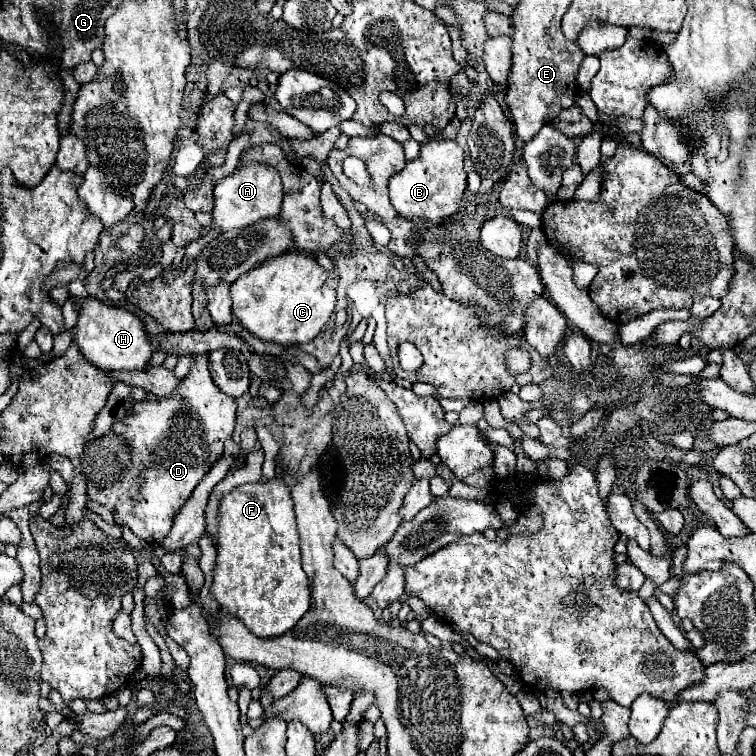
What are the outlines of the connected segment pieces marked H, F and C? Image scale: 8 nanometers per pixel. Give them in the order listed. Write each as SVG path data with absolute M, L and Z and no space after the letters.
M74 298L78 320L72 328L74 342L88 362L102 370L144 370L152 356L152 342L144 330L144 322L124 308L104 304L98 298Z
M282 476L268 482L244 484L234 488L220 500L220 526L218 526L218 558L214 568L212 596L218 600L220 610L238 616L246 628L260 636L272 638L288 632L310 608L310 582L300 566L298 530L292 510L290 488Z
M296 250L264 260L232 284L234 316L246 330L262 340L282 346L310 342L326 326L336 306L336 290L326 284L328 278L330 272L326 272L314 256L304 256Z

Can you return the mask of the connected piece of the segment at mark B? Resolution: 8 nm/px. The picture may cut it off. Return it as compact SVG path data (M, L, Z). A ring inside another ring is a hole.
M430 140L422 144L418 158L406 162L406 166L390 178L390 200L398 214L404 218L418 216L432 224L442 224L460 210L464 190L464 150L454 140Z

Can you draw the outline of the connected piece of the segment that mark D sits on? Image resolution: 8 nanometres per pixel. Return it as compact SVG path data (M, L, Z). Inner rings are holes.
M194 354L194 364L188 376L180 380L180 388L170 396L148 394L126 412L124 420L112 424L110 432L124 436L132 448L132 468L116 484L88 484L86 494L108 508L116 524L128 526L136 536L148 542L164 540L184 500L222 456L224 444L234 432L234 422L236 400L222 394L212 382L208 354ZM142 442L144 446L140 448Z

